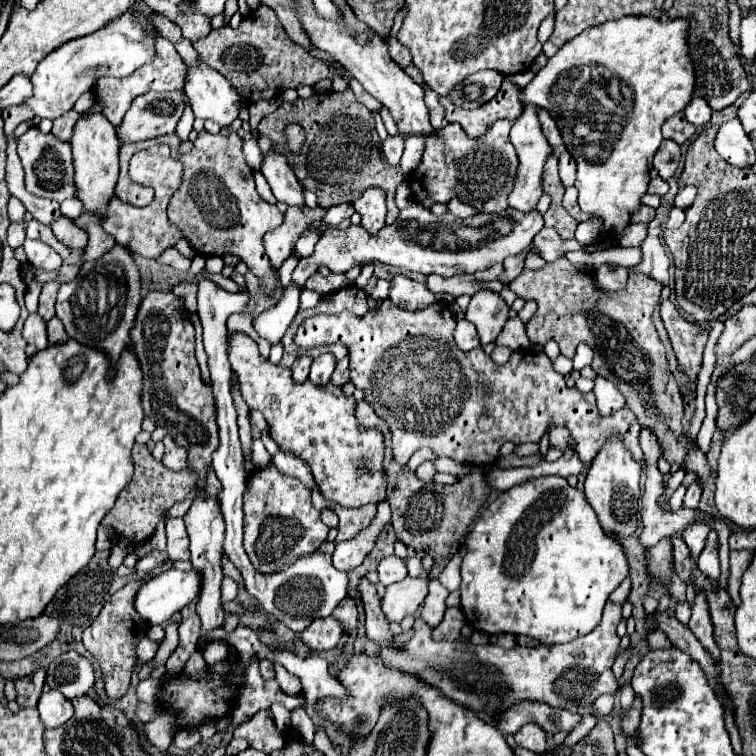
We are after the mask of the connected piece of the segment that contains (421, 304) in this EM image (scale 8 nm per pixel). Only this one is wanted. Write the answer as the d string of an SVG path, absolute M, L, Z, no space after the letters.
M398 274L390 282L390 300L406 310L422 310L436 302L436 296L426 288L426 284Z

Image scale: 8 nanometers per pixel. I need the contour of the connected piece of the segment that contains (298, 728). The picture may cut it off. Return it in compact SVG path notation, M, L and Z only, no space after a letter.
M298 706L292 710L292 730L298 732L306 742L314 740L314 724L304 706Z

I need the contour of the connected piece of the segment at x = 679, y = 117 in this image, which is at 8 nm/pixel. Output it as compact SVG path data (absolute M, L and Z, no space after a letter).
M678 112L676 116L668 118L662 126L662 136L670 138L678 144L684 144L688 138L692 138L694 132L696 132L696 126L688 124L688 120L684 120L684 112Z

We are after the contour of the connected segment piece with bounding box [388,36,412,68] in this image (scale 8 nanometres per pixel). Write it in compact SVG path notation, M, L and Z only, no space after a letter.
M396 36L390 38L388 46L390 46L390 56L392 56L394 62L398 62L402 68L406 68L408 64L412 64L412 56L410 56L408 48L404 48L404 46L396 40Z

